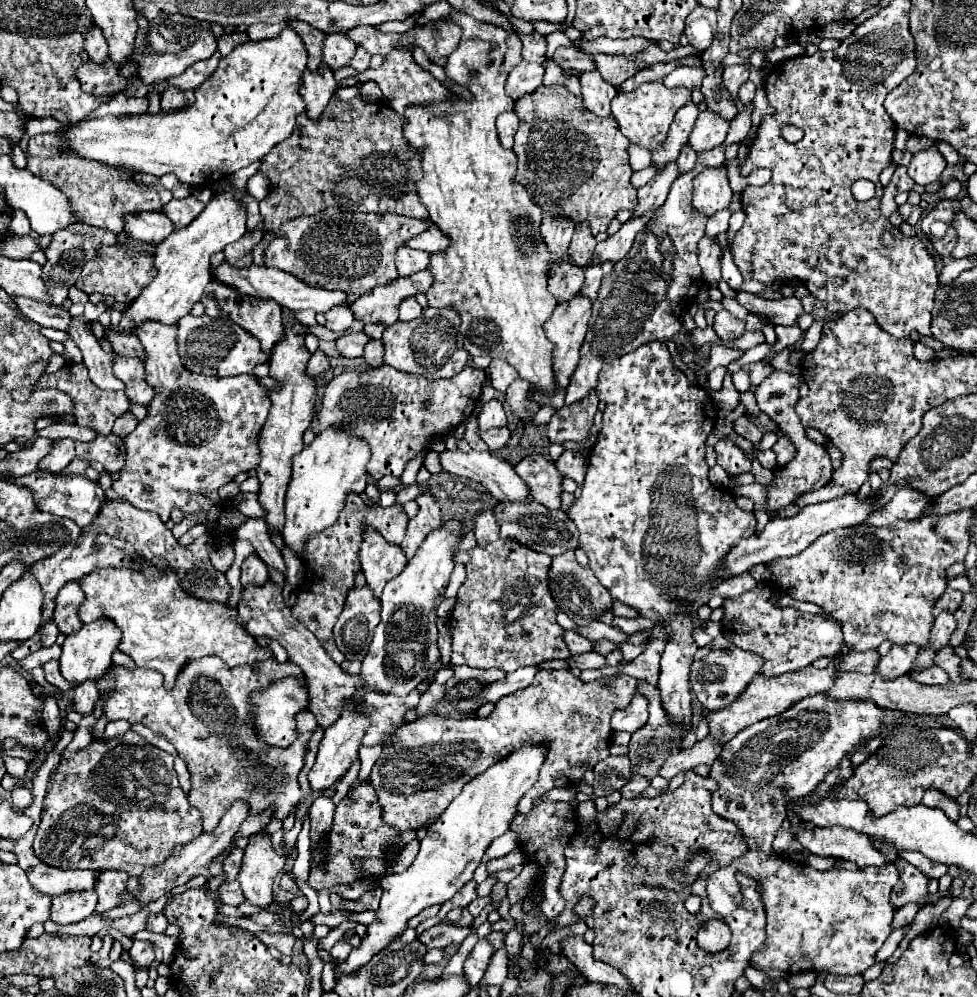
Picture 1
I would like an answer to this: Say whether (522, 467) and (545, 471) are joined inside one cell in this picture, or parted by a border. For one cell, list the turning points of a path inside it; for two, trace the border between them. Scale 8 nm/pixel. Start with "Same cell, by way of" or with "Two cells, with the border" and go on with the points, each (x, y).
Same cell, by way of (535, 469)

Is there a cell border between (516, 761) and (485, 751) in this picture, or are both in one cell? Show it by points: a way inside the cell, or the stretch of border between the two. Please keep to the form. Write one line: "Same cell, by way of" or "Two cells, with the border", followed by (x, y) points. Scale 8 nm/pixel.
Two cells, with the border (475, 777), (488, 770), (503, 756), (519, 749), (524, 743), (537, 743)

